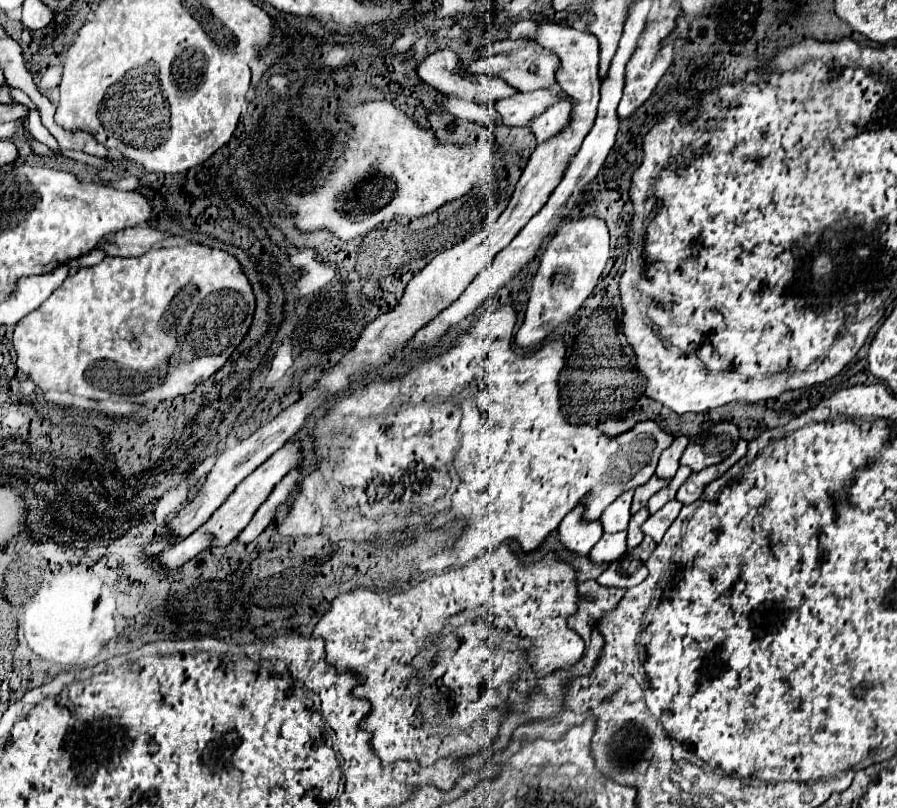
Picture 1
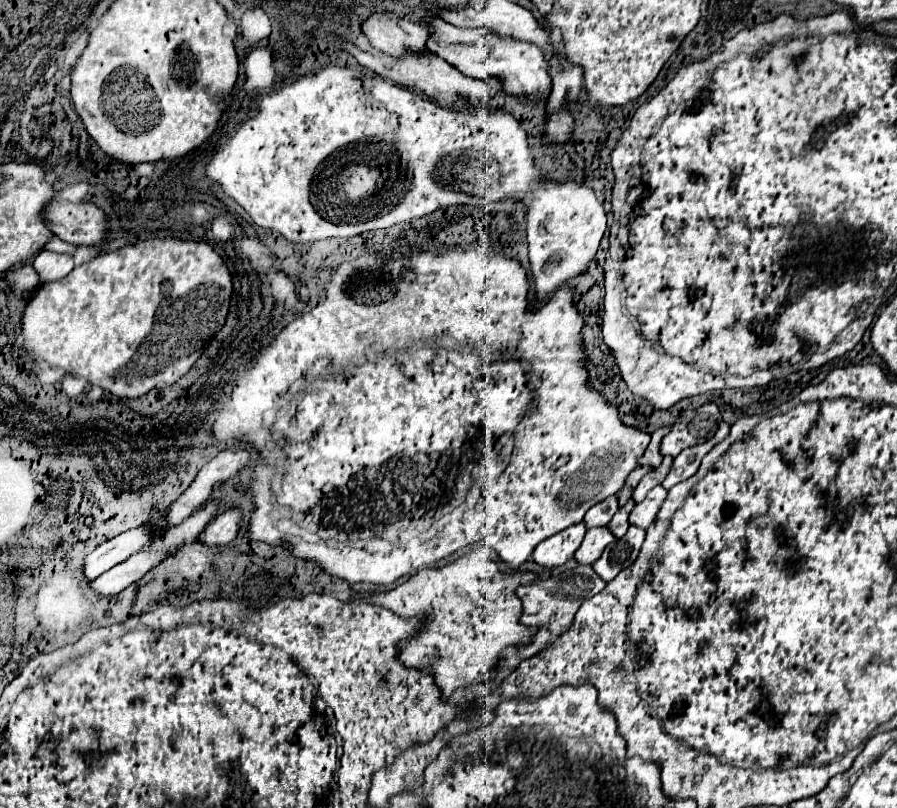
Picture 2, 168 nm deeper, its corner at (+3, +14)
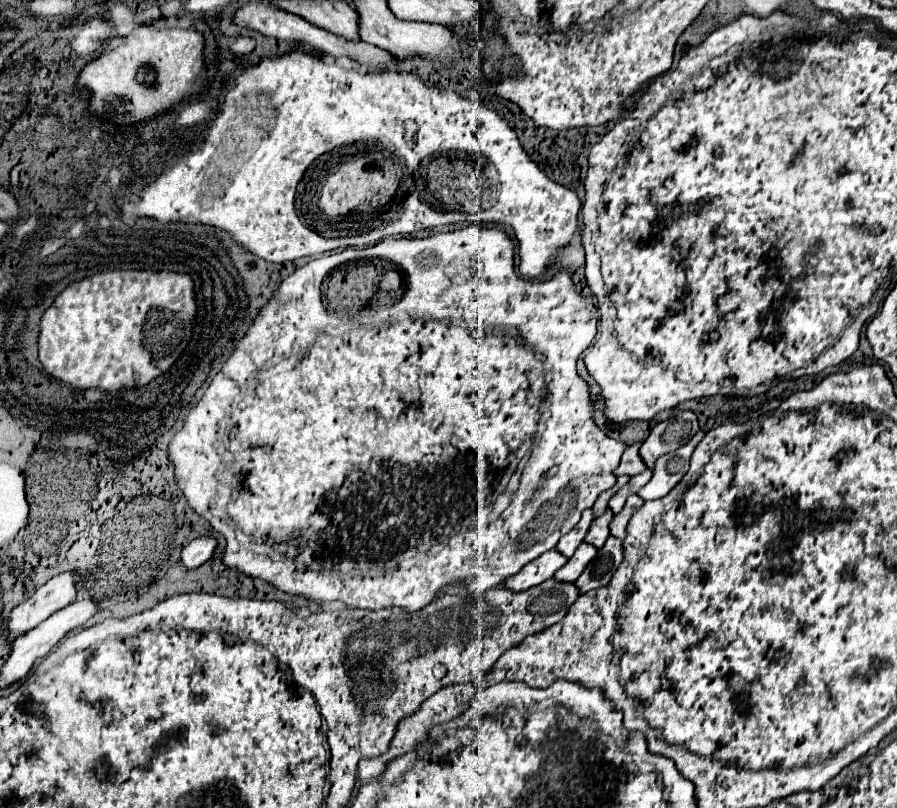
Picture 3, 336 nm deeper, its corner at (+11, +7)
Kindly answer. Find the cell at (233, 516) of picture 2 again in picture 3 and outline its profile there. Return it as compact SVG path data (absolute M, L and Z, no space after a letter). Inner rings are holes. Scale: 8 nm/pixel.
M212 536L196 538L188 546L184 546L182 556L180 556L180 562L186 568L190 568L190 570L192 568L198 568L198 566L202 566L212 556L214 548L216 548L216 538L212 538Z

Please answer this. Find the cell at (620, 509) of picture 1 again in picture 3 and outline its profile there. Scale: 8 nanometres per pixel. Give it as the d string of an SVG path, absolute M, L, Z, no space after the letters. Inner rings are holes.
M592 510L584 512L584 516L580 518L580 524L576 524L576 528L572 528L572 532L568 532L568 534L560 540L560 544L556 544L556 550L560 550L560 554L564 554L566 558L570 558L570 556L574 554L574 550L578 548L578 544L584 542L584 536L586 536L592 520L594 520Z

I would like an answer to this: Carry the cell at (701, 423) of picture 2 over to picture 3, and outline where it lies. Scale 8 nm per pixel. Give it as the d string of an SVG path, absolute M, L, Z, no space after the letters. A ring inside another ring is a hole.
M678 412L674 418L658 422L650 430L648 438L640 446L640 458L648 468L652 468L658 456L674 452L676 448L686 444L698 430L700 426L694 412Z

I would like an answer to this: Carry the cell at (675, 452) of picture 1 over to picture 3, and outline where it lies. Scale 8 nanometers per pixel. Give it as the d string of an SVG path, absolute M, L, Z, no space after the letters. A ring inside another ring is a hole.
M640 442L638 444L632 444L632 446L628 446L624 450L624 456L620 460L620 466L616 468L616 476L622 476L622 474L636 476L636 474L640 474L640 472L646 470L646 466L644 466L644 462L642 462L642 458L638 454L638 448L640 448Z

